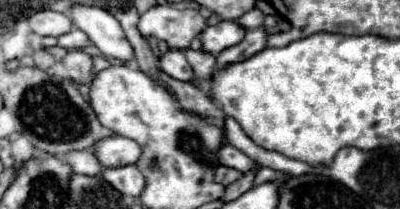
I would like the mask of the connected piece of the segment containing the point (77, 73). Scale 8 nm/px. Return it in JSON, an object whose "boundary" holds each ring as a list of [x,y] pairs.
{"boundary":[[[69,51],[63,59],[63,67],[71,81],[83,85],[91,85],[93,77],[97,75],[91,55],[87,55],[85,51]]]}

